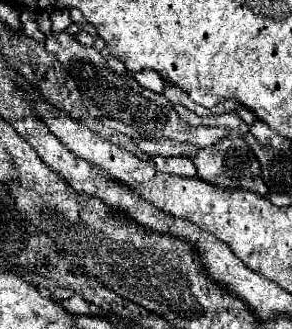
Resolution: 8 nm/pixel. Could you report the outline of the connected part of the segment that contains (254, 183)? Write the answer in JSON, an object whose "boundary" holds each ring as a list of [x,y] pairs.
{"boundary":[[[175,105],[175,111],[177,115],[189,123],[189,125],[205,125],[205,127],[227,127],[230,132],[230,136],[225,138],[221,143],[217,145],[211,145],[211,147],[203,147],[191,161],[197,169],[197,177],[211,183],[211,185],[217,185],[221,189],[247,189],[247,191],[253,191],[257,195],[267,195],[267,187],[261,179],[261,169],[259,169],[259,161],[255,157],[255,153],[247,147],[244,137],[250,132],[249,125],[243,123],[243,119],[237,115],[237,113],[223,113],[223,115],[211,115],[211,117],[199,117],[195,113],[191,113],[187,107],[183,105]]]}

